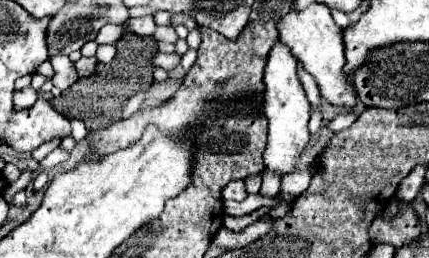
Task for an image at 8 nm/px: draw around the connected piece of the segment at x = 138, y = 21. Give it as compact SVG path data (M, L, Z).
M142 16L142 18L132 18L126 22L128 30L136 30L138 34L146 34L150 36L154 32L154 20L152 16Z

